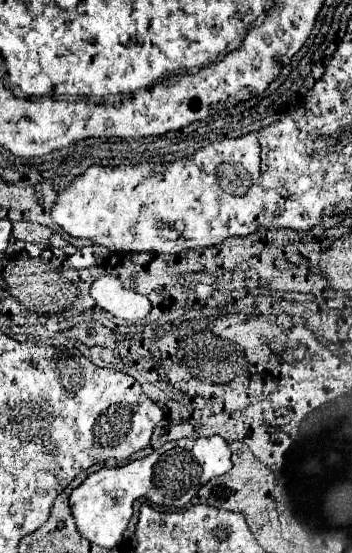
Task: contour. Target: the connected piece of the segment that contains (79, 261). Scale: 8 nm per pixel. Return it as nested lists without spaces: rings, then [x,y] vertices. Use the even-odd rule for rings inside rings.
[[[80,249],[78,253],[70,255],[66,259],[66,263],[72,267],[72,269],[84,269],[84,267],[90,267],[94,263],[94,255],[88,253],[88,249]]]

